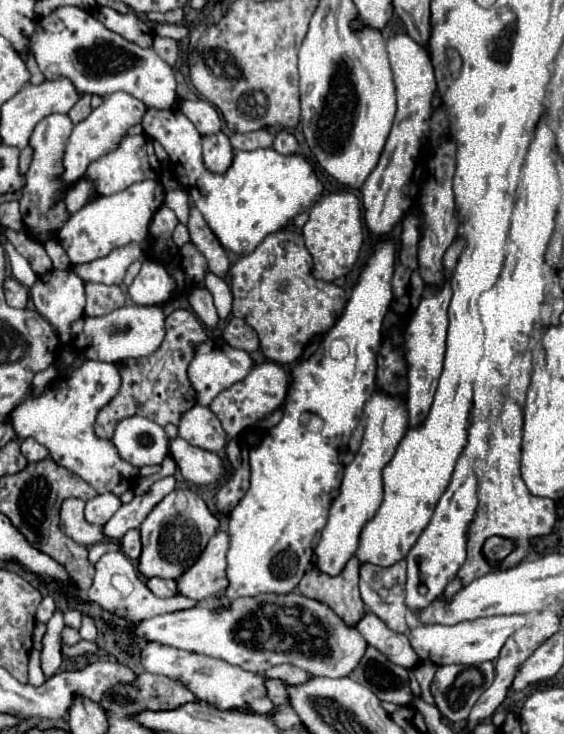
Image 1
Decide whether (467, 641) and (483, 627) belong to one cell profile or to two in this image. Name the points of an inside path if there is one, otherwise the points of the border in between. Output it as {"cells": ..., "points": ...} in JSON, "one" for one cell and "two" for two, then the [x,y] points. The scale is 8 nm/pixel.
{"cells":"one","points":[[474,633]]}

